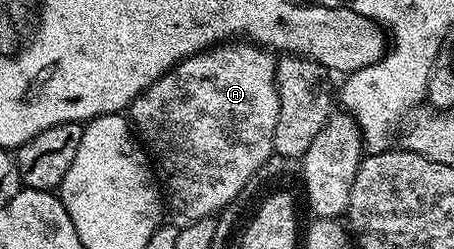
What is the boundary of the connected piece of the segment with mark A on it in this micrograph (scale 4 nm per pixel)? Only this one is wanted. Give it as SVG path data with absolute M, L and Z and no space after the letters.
M252 43L215 45L180 61L151 87L138 95L127 110L143 142L163 190L163 201L172 224L184 227L221 212L256 178L273 152L275 123L279 119L277 61L270 50Z

